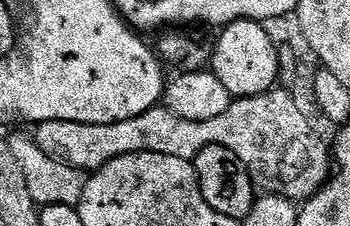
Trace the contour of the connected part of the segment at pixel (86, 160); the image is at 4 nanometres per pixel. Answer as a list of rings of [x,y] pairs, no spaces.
[[[275,87],[259,97],[231,100],[224,115],[216,119],[193,121],[172,115],[165,107],[155,107],[127,121],[111,125],[89,125],[71,121],[43,121],[32,133],[32,140],[50,157],[62,161],[74,171],[97,171],[112,159],[137,153],[172,155],[193,162],[204,147],[219,145],[232,151],[249,171],[255,190],[286,197],[293,203],[305,203],[326,186],[332,168],[332,153],[314,134],[303,106],[292,95]]]

